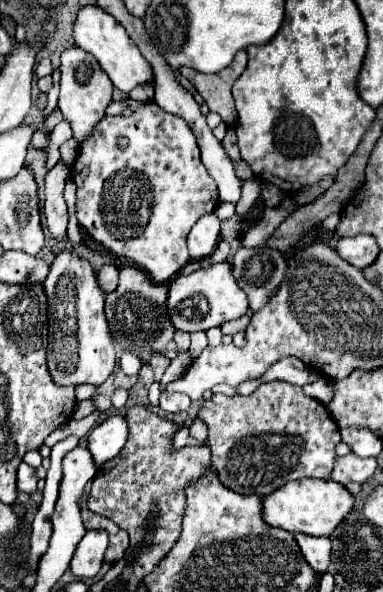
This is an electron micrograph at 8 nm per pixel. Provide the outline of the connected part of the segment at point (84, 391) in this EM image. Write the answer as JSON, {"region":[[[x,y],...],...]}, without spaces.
{"region":[[[80,385],[80,387],[76,387],[76,399],[78,401],[94,399],[96,395],[98,395],[98,387],[96,385]]]}

